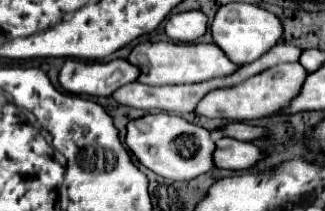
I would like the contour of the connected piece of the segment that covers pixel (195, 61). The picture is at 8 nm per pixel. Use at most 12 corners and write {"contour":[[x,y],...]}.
{"contour":[[140,43],[140,83],[182,85],[240,69],[220,47]]}

